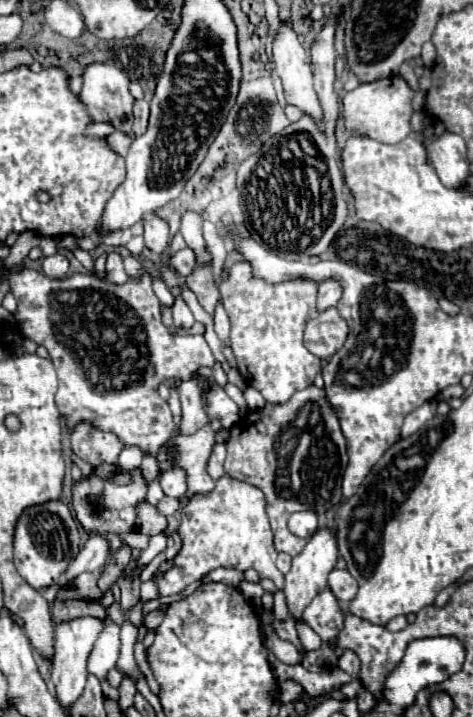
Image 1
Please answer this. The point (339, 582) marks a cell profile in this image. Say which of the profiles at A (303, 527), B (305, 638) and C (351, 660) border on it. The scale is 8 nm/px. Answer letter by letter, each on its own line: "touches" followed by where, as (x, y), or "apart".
A: apart
B: apart
C: apart

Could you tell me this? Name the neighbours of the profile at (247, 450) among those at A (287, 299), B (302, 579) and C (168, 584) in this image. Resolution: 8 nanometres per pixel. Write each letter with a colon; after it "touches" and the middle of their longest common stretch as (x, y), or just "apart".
A: touches (290, 397)
B: touches (301, 550)
C: touches (264, 507)

